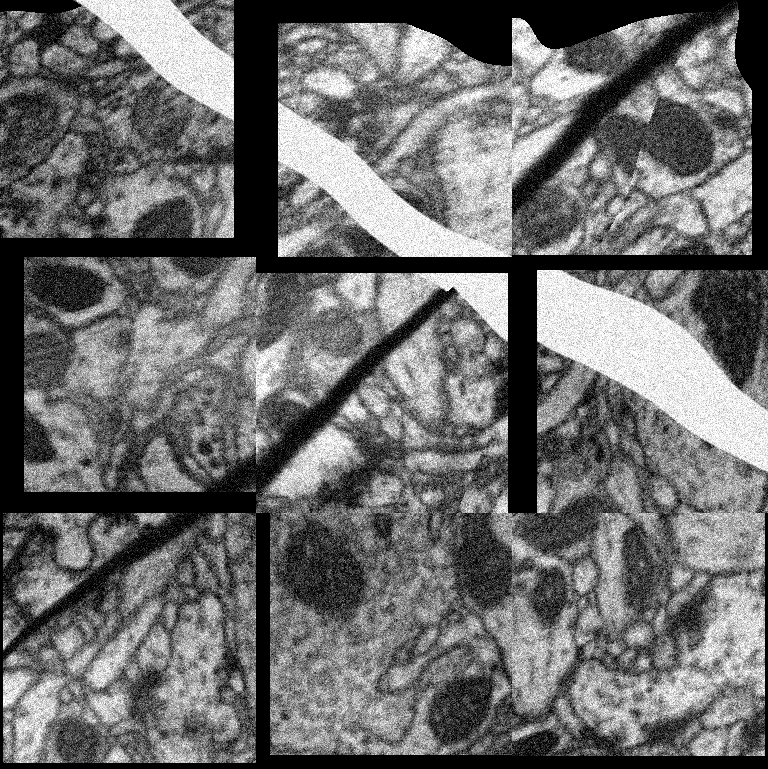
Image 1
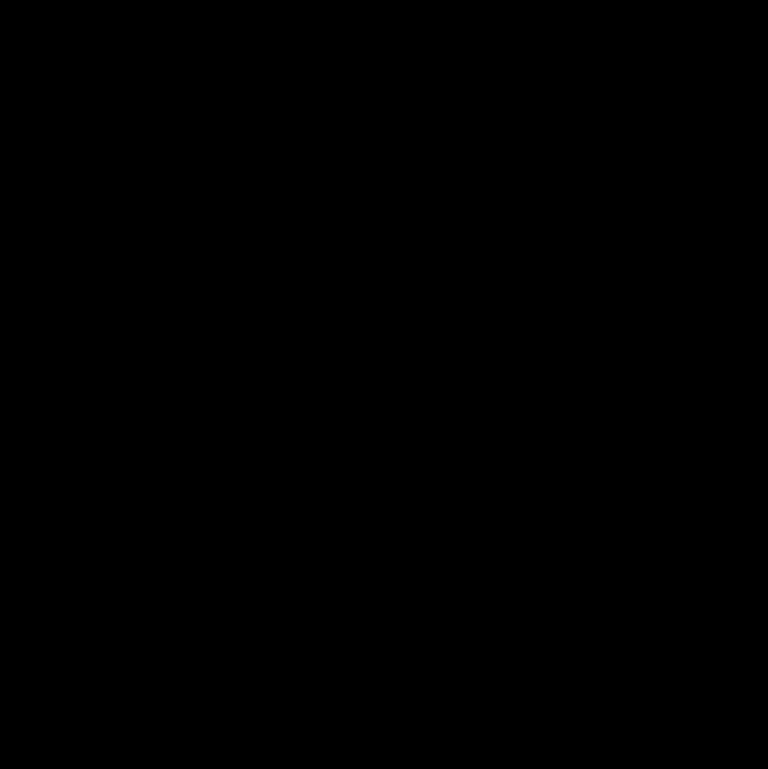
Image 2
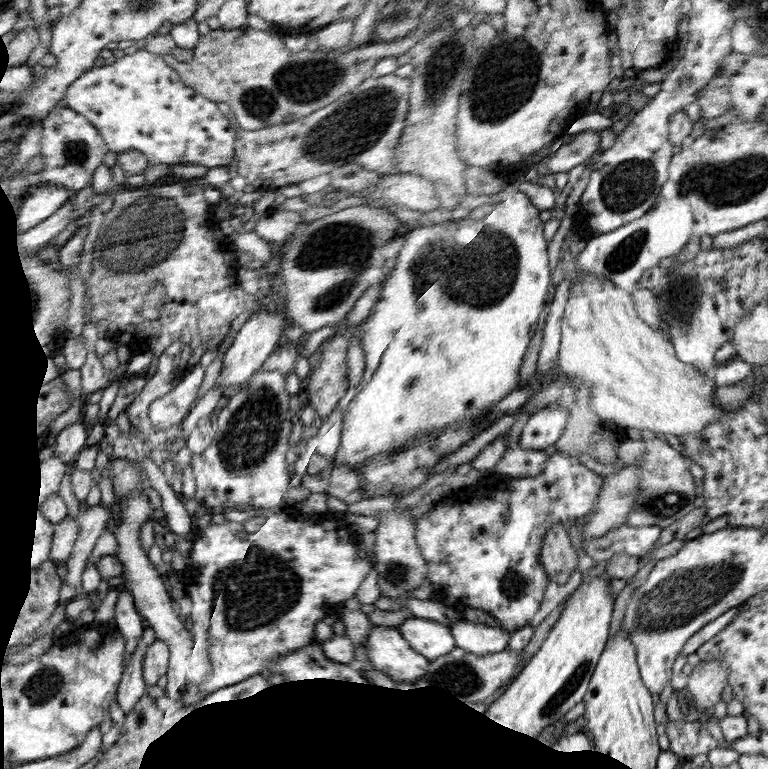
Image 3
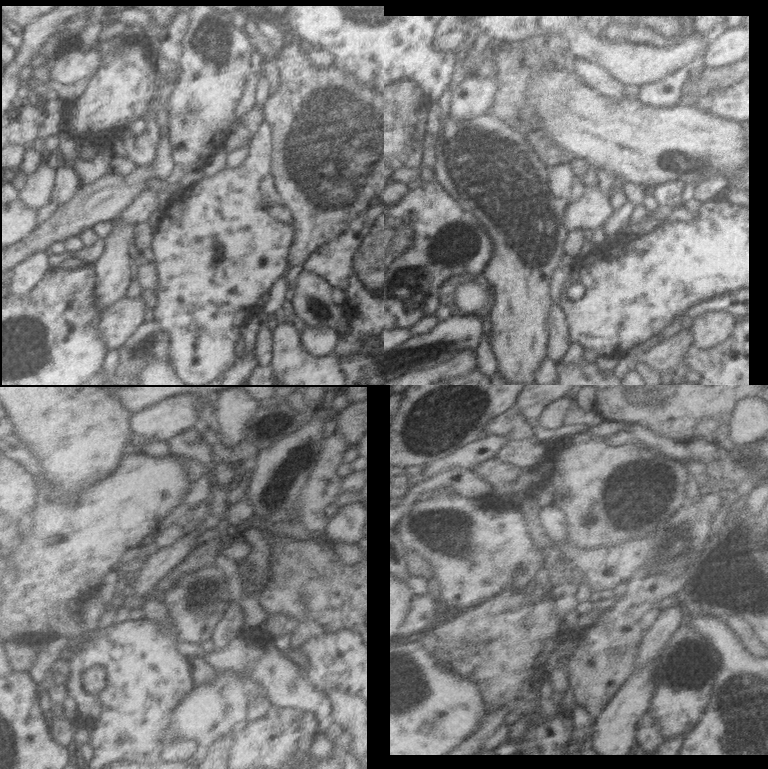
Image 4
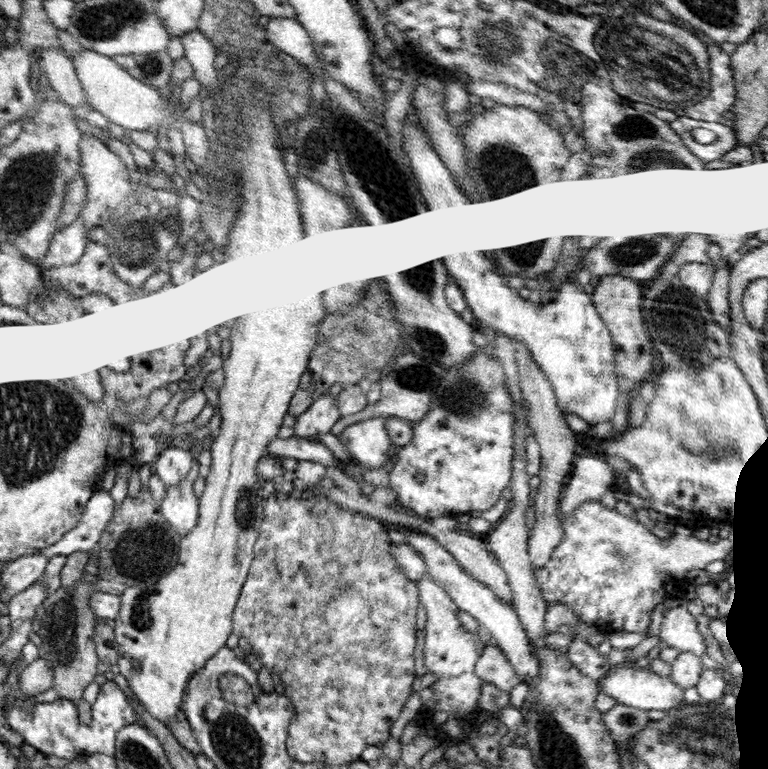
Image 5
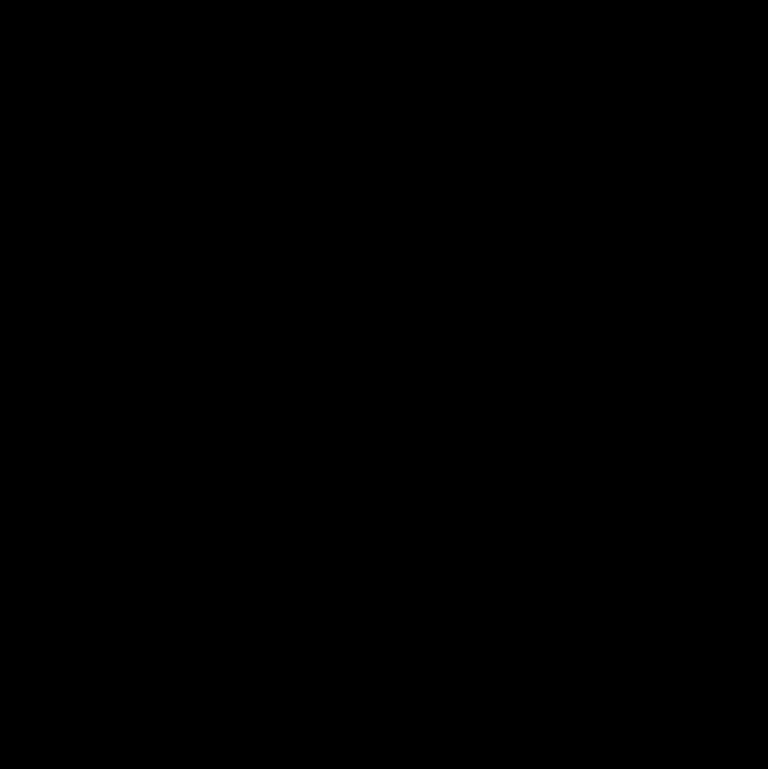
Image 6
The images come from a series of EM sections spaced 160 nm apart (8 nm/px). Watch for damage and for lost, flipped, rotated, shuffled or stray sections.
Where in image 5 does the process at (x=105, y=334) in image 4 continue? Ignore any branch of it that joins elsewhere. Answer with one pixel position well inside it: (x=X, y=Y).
(x=516, y=768)

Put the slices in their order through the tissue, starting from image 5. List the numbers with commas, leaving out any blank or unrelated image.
5, 1, 4, 3

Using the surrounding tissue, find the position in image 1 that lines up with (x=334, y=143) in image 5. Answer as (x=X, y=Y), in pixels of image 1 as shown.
(x=360, y=251)

